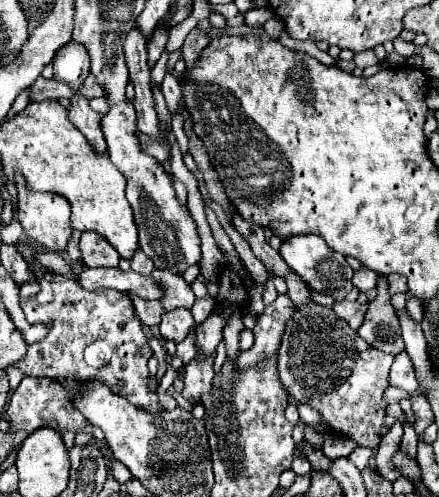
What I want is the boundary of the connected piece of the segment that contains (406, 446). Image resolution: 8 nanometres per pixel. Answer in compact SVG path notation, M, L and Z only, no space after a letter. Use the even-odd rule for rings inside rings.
M405 421L403 425L404 434L401 441L401 448L403 452L411 458L417 458L417 435L414 428Z

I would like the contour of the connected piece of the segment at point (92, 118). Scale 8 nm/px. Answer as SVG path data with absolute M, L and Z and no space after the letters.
M72 96L70 98L68 120L88 138L88 142L94 146L94 150L106 152L104 134L102 134L102 128L100 128L102 116L90 108L88 98L84 98L84 96Z

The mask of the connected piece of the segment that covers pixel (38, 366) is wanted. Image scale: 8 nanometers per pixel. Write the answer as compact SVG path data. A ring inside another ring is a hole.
M54 274L42 276L38 284L40 284L40 292L32 298L22 298L20 308L24 310L26 320L30 324L36 324L36 322L44 324L48 328L48 334L44 336L44 340L28 346L26 356L14 362L14 366L22 370L24 376L44 376L70 388L88 380L102 380L114 394L124 396L136 408L142 408L148 414L162 412L163 408L159 403L156 390L148 390L148 382L150 382L148 358L152 356L152 350L146 342L146 334L142 332L142 324L138 322L134 314L130 296L116 290L104 290L104 292L94 294L94 292L84 290L78 284L78 280L54 276Z

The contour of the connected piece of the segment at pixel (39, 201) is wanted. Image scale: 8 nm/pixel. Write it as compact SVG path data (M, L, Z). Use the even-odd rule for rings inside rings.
M16 174L14 182L18 184L18 220L26 232L26 236L30 238L30 242L34 246L42 246L46 250L54 250L54 252L64 252L68 238L72 234L72 226L70 226L70 202L58 194L50 194L50 192L32 192L26 188L24 176Z

